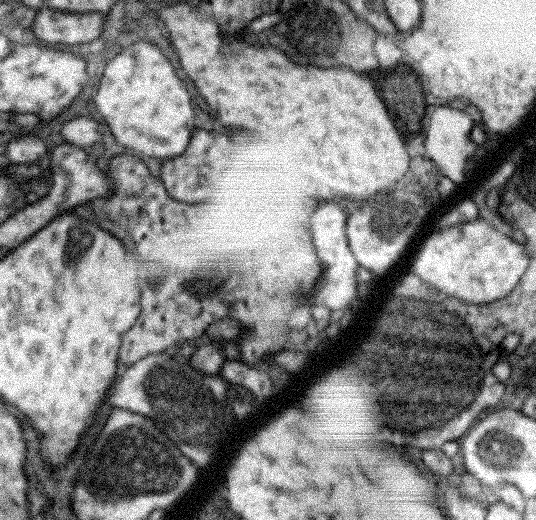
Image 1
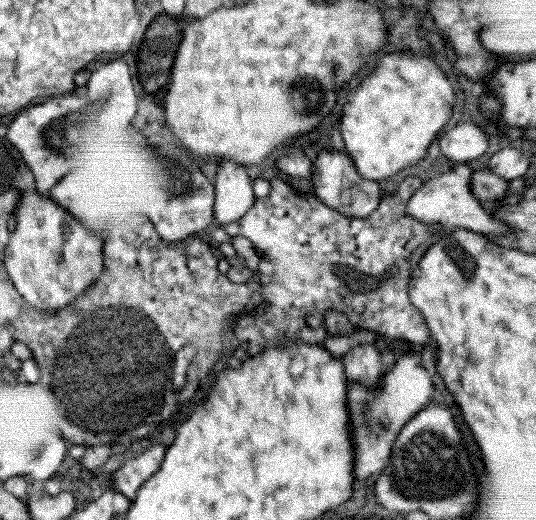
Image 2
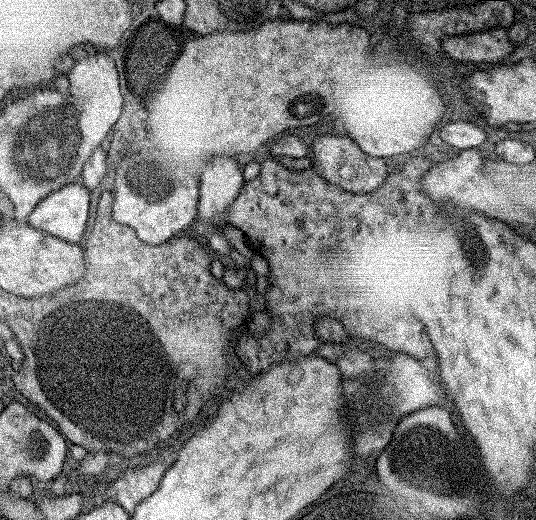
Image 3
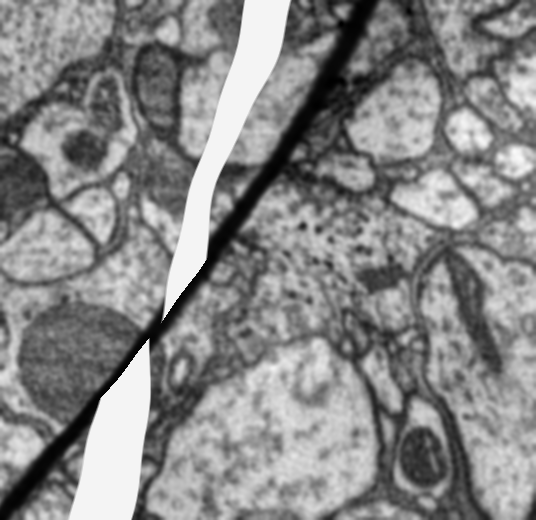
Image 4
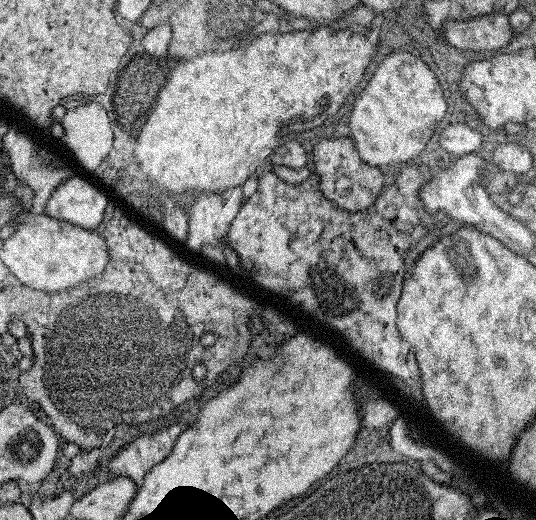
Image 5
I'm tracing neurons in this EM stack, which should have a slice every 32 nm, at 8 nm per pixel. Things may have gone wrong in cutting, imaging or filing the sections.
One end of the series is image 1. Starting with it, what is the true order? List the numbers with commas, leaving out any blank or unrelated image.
1, 5, 3, 2, 4

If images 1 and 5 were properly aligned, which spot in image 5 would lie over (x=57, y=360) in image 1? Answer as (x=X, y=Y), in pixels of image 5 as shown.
(x=480, y=376)

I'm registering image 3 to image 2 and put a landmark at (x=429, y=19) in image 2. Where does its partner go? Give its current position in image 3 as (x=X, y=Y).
(x=404, y=35)

